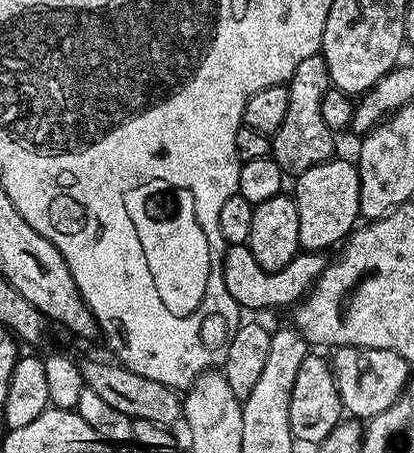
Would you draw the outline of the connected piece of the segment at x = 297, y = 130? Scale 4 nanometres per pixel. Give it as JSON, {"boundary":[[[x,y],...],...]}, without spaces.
{"boundary":[[[319,54],[298,62],[294,74],[286,81],[290,106],[286,108],[286,118],[282,118],[282,126],[278,126],[278,130],[272,133],[270,137],[272,142],[270,155],[272,159],[278,162],[278,166],[285,174],[299,174],[310,170],[310,166],[318,166],[322,162],[333,159],[335,152],[332,151],[336,148],[335,142],[332,141],[335,140],[334,133],[329,130],[322,118],[322,94],[326,94],[329,86],[326,62],[324,57]]]}

